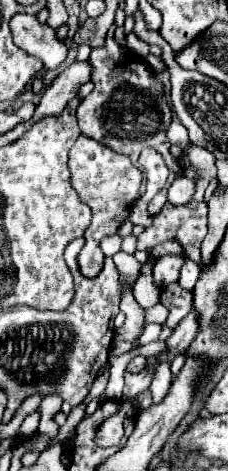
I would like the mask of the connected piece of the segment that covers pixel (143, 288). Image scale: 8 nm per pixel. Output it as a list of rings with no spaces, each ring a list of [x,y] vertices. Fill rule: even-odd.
[[[149,259],[141,265],[141,275],[133,287],[133,295],[141,307],[153,307],[155,303],[159,303],[161,289],[153,283],[153,271],[151,269],[153,269],[153,261]]]

